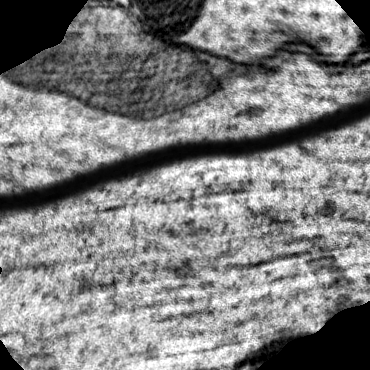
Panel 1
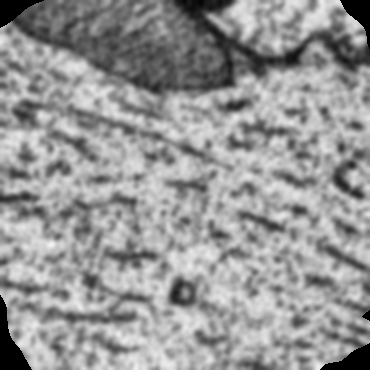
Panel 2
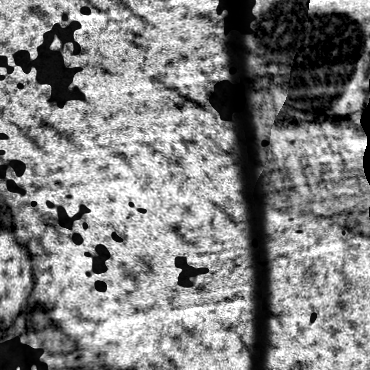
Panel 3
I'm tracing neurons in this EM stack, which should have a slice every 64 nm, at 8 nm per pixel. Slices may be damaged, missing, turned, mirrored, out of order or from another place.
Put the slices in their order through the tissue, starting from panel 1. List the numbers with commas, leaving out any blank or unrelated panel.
1, 2, 3

